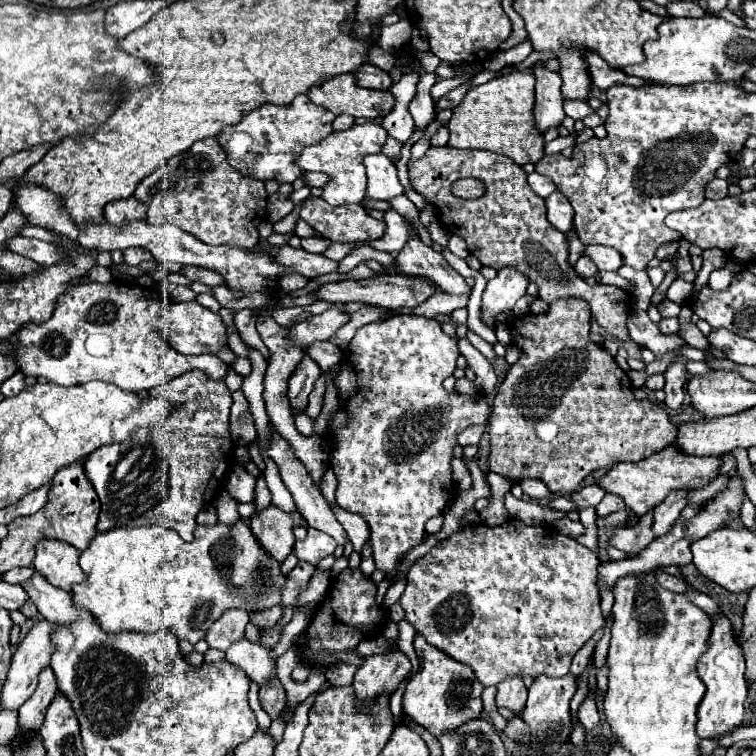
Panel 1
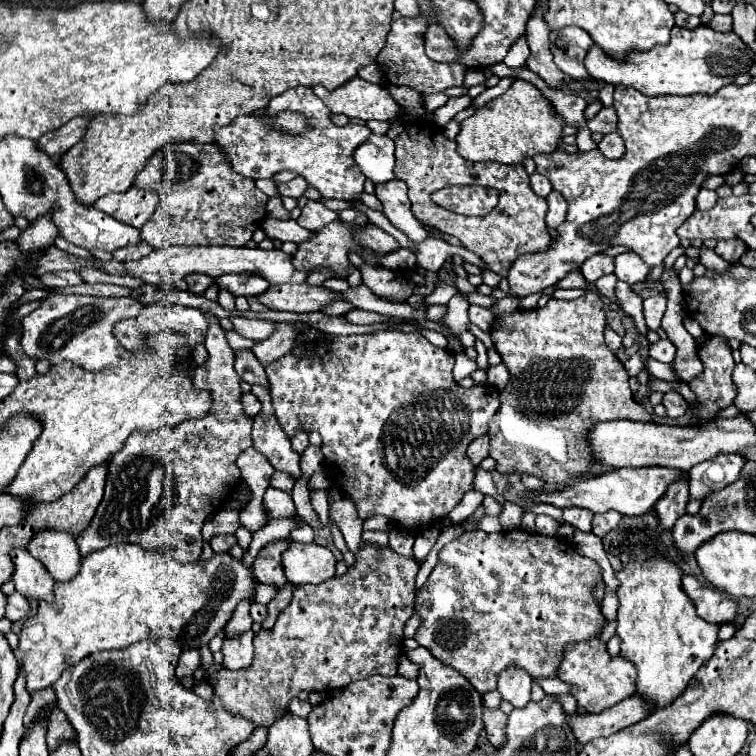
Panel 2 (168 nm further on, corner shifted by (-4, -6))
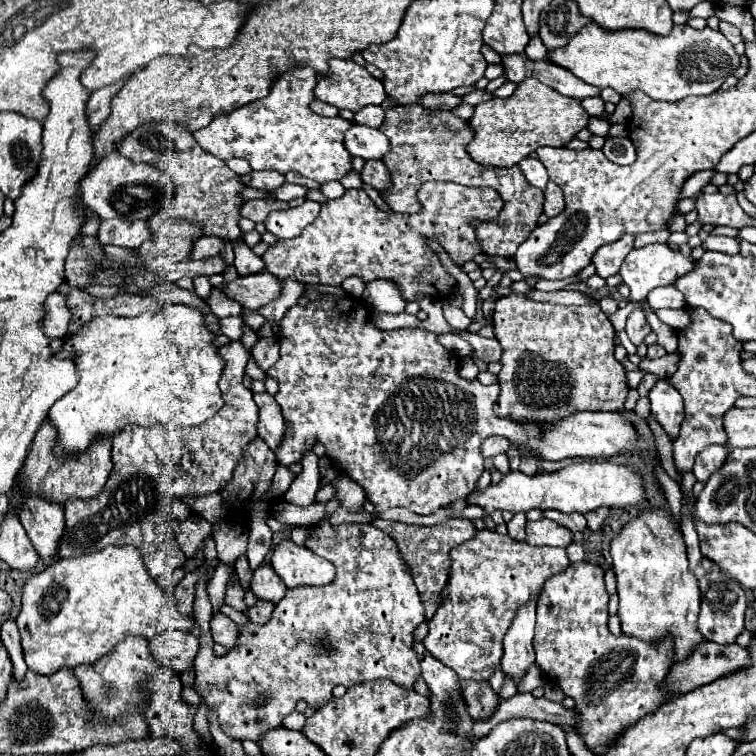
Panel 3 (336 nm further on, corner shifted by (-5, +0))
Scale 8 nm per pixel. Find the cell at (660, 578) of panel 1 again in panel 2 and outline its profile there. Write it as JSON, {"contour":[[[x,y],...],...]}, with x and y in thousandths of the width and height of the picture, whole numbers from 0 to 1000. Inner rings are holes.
{"contour":[[[907,759],[902,765],[905,783],[915,791],[923,804],[926,817],[942,825],[966,825],[976,812],[976,796],[963,791],[958,783],[950,783],[934,772],[929,772],[921,762]]]}

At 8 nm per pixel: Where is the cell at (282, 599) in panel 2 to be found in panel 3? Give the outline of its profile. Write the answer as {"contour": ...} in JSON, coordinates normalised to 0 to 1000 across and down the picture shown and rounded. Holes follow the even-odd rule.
{"contour":[[[343,794],[337,802],[332,802],[327,807],[327,815],[332,817],[332,823],[337,825],[351,825],[358,820],[358,812],[361,812],[361,804],[364,799],[361,796],[353,796],[353,794]]]}

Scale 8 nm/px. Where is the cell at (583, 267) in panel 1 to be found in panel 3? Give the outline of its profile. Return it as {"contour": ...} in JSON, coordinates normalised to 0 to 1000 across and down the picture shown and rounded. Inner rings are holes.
{"contour":[[[821,312],[816,320],[798,323],[787,333],[784,349],[795,368],[803,368],[803,365],[811,365],[819,360],[821,344],[827,344],[827,339],[832,336],[832,328],[837,328],[837,317],[840,317],[840,312]]]}

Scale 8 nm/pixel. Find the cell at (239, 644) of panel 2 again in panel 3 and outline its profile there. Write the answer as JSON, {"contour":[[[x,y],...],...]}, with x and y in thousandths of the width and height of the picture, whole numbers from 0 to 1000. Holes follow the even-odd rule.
{"contour":[[[284,812],[279,817],[279,836],[282,836],[282,847],[295,852],[300,860],[316,857],[316,841],[319,841],[316,828],[298,812]]]}

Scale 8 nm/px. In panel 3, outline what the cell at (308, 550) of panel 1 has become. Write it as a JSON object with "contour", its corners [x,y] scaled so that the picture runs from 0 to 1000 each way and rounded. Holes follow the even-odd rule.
{"contour":[[[372,714],[364,722],[358,749],[380,778],[430,775],[443,765],[443,749],[435,741],[419,735],[406,722],[393,722],[388,714]]]}

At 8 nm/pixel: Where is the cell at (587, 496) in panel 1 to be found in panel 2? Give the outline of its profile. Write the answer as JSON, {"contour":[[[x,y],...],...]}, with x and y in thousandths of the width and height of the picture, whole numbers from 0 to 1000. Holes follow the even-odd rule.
{"contour":[[[751,672],[743,677],[743,685],[749,693],[770,701],[770,704],[780,704],[780,690],[783,690],[783,677],[778,675],[767,675],[767,672]]]}

